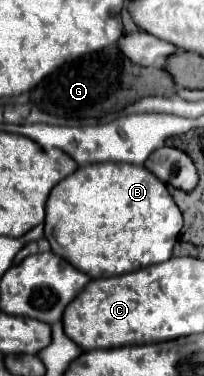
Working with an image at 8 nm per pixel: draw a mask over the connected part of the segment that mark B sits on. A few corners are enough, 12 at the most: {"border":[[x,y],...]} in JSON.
{"border":[[143,165],[47,199],[53,253],[93,279],[171,259],[183,217]]}

